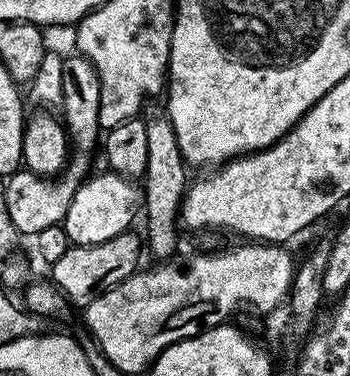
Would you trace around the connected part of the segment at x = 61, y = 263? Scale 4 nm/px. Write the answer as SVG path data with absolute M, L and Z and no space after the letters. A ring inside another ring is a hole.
M131 229L122 231L117 237L109 237L109 241L101 241L97 245L69 245L61 258L56 263L50 264L50 282L60 287L72 308L84 309L107 290L120 285L126 278L140 270L141 239L133 232Z

